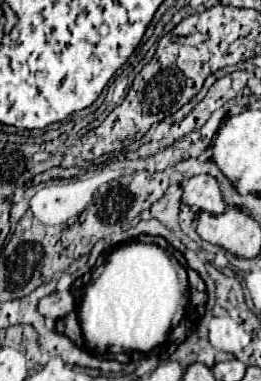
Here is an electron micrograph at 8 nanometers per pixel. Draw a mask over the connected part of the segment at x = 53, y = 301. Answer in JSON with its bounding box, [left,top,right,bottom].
[38,291,76,319]

